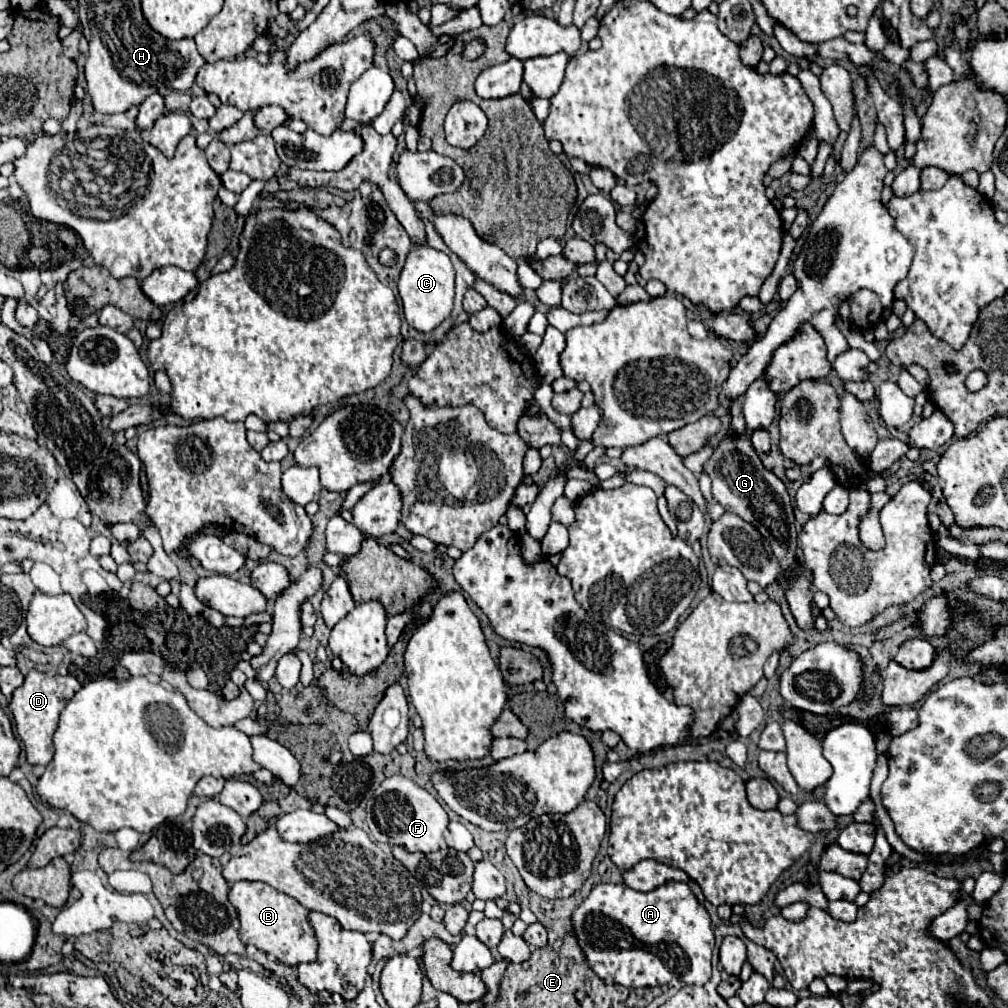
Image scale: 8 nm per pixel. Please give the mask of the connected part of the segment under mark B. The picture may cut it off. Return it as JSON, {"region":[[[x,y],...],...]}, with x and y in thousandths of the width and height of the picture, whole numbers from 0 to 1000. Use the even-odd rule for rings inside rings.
{"region":[[[238,874],[228,880],[228,896],[236,902],[238,932],[244,938],[254,938],[258,943],[272,947],[276,953],[294,959],[296,955],[312,955],[315,947],[315,932],[306,914],[308,902],[292,890],[274,884],[264,876]]]}

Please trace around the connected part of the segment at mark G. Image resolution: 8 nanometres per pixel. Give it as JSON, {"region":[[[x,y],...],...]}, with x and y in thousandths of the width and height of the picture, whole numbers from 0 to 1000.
{"region":[[[732,396],[724,398],[722,406],[726,412],[724,428],[734,430],[734,432],[728,434],[726,438],[716,438],[698,463],[698,467],[706,473],[706,491],[720,507],[730,509],[738,517],[746,519],[756,529],[756,533],[760,533],[764,537],[766,547],[772,553],[774,563],[776,563],[776,570],[778,570],[780,561],[784,561],[784,557],[790,557],[794,553],[792,539],[790,539],[790,523],[788,523],[788,507],[786,507],[784,491],[780,487],[780,481],[766,467],[758,465],[742,432],[738,432],[740,422],[736,418],[734,398]]]}

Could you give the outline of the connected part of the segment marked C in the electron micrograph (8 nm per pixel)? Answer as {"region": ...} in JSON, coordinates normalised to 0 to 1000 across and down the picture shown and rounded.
{"region":[[[425,243],[409,245],[395,277],[395,291],[407,324],[421,330],[427,330],[431,324],[435,324],[446,313],[450,299],[450,265],[444,253]]]}

